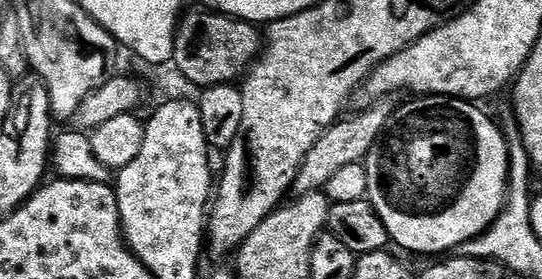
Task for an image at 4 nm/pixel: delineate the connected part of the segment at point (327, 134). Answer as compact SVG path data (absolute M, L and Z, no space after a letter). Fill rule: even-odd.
M391 94L375 99L374 108L367 112L358 112L355 116L347 115L339 119L331 128L325 129L320 134L316 146L308 150L306 160L300 166L300 170L294 179L293 191L299 196L309 192L320 192L325 189L328 182L332 182L332 177L344 166L363 163L366 155L372 150L372 146L387 131L386 123L395 119L400 107L400 100L397 95ZM386 128L386 129L385 129Z

